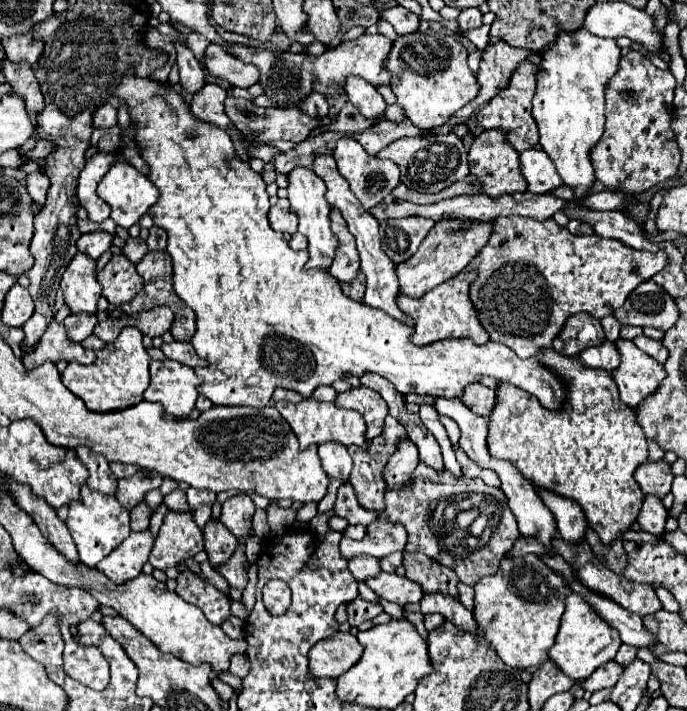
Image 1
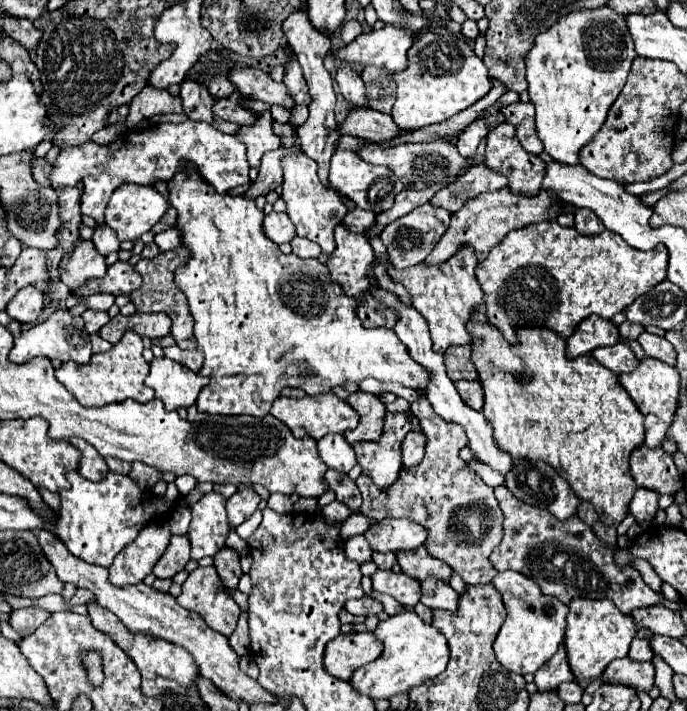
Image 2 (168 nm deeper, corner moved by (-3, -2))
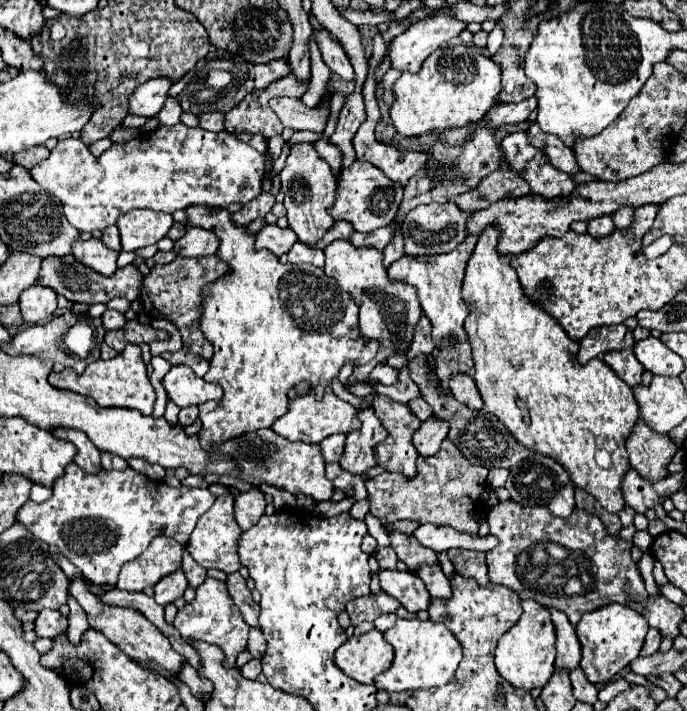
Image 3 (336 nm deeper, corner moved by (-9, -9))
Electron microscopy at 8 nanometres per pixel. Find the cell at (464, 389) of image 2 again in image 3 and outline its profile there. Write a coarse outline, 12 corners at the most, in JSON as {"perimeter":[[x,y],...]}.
{"perimeter":[[468,373],[450,377],[450,391],[470,409],[482,409],[482,397]]}

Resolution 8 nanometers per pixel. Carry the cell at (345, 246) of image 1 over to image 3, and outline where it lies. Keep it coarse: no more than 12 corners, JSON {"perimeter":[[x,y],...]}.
{"perimeter":[[324,249],[324,273],[360,307],[360,333],[378,341],[348,383],[408,351],[422,309],[412,285],[390,281],[376,249]]}

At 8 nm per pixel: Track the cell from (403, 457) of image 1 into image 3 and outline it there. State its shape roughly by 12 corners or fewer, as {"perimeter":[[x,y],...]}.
{"perimeter":[[430,417],[414,433],[414,447],[428,457],[448,435],[448,421]]}

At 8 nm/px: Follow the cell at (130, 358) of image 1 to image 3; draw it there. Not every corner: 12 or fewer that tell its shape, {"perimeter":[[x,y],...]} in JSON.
{"perimeter":[[126,345],[80,375],[52,371],[48,383],[100,407],[150,415],[156,393],[140,347]]}

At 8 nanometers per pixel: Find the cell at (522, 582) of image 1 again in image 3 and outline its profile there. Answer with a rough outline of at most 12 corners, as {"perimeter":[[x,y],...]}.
{"perimeter":[[522,601],[520,621],[496,647],[496,669],[516,689],[554,673],[550,613]]}

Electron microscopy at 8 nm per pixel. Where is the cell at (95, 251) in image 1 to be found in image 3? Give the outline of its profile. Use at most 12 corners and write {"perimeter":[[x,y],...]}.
{"perimeter":[[110,225],[102,231],[106,247],[120,251],[118,227]]}

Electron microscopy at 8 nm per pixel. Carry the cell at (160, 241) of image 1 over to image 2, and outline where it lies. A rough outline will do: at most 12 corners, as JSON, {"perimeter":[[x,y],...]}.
{"perimeter":[[176,228],[154,236],[156,246],[164,250],[178,248],[180,234]]}

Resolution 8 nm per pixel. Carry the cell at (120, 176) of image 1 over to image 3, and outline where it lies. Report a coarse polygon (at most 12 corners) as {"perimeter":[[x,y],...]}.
{"perimeter":[[132,209],[116,221],[122,251],[158,243],[172,215]]}

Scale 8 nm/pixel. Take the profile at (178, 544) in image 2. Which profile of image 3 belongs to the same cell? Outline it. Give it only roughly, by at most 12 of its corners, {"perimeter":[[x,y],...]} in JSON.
{"perimeter":[[178,569],[154,585],[154,599],[166,607],[182,597],[188,581]]}

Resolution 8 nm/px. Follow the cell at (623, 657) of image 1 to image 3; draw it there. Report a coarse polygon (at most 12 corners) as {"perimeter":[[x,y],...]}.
{"perimeter":[[648,629],[640,655],[656,653],[662,641],[658,629]]}

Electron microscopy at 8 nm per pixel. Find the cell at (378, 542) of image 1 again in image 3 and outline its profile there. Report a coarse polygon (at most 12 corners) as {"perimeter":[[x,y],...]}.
{"perimeter":[[420,525],[414,537],[434,551],[490,551],[494,535]]}

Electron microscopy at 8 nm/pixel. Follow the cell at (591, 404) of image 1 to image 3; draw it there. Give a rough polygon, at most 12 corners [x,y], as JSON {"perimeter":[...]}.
{"perimeter":[[496,229],[462,283],[484,409],[624,509],[634,393],[526,297]]}

